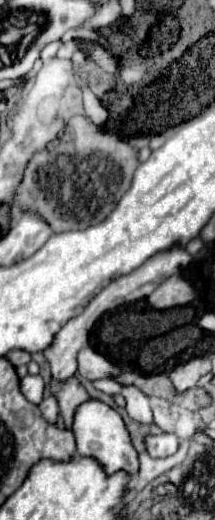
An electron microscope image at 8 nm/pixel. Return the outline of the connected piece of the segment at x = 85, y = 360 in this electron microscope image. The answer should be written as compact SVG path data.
M92 347L87 350L81 349L77 356L77 362L79 362L79 374L83 378L87 378L87 380L115 378L115 376L119 376L123 372L119 366L113 364L96 350L93 350Z

